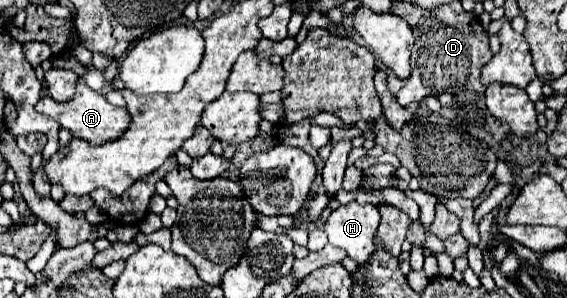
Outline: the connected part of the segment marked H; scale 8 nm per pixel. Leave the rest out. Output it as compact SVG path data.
M352 201L330 213L324 231L334 247L340 247L358 265L370 261L374 253L374 237L380 225L380 213L374 205Z

